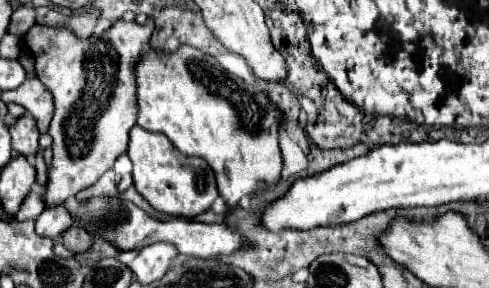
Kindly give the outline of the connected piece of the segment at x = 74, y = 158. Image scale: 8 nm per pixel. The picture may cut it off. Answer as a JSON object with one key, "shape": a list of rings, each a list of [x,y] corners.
{"shape":[[[149,17],[145,23],[123,21],[119,19],[101,37],[77,37],[73,31],[63,27],[49,25],[33,25],[23,37],[25,45],[35,55],[35,69],[39,81],[53,93],[55,115],[49,125],[49,135],[53,137],[53,163],[49,167],[49,183],[45,191],[45,207],[61,205],[69,197],[75,197],[81,189],[93,185],[105,171],[113,167],[119,155],[127,151],[129,131],[135,125],[137,103],[135,103],[135,63],[141,53],[149,49],[149,37],[155,29],[153,19]]]}

